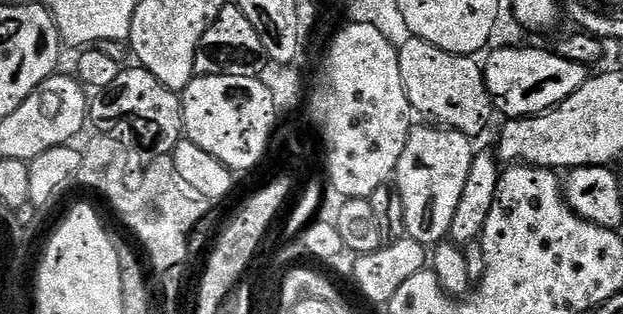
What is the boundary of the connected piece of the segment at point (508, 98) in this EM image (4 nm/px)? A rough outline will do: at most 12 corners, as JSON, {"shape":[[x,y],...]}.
{"shape":[[550,49],[486,55],[492,107],[535,117],[591,77]]}

